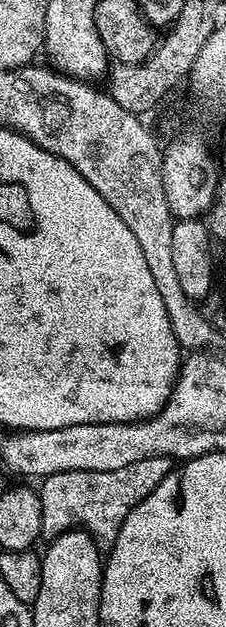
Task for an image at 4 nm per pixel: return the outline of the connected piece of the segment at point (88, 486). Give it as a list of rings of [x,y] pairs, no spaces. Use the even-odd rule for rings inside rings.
[[[165,456],[137,460],[129,464],[129,468],[117,468],[113,472],[89,472],[88,470],[70,470],[69,472],[57,472],[42,479],[38,487],[39,499],[41,500],[41,516],[43,517],[42,537],[50,540],[58,534],[79,527],[79,520],[91,522],[93,508],[97,510],[97,504],[117,504],[117,508],[123,512],[123,502],[127,500],[134,506],[141,504],[145,496],[149,496],[165,480],[165,476],[173,469],[172,459]],[[123,494],[123,496],[121,496]],[[107,500],[107,502],[105,502]],[[113,500],[113,502],[111,502]]]

